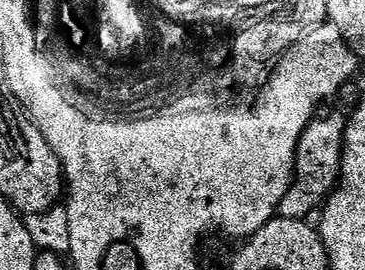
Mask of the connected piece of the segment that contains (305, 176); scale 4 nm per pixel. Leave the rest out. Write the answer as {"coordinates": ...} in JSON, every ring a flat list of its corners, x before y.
{"coordinates":[[340,112,332,113,327,119,317,117,313,119,299,138,296,149,296,160,292,185,286,196,280,202,278,211,282,218,307,219,312,209,319,207,328,195,336,188,340,180,340,162,344,158,344,134,347,126,347,115]]}

